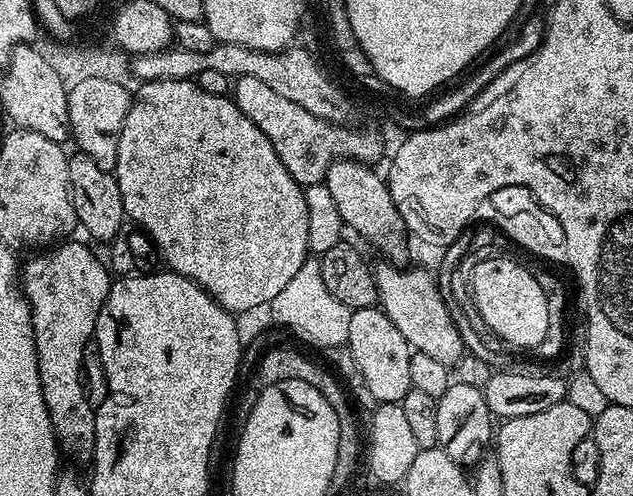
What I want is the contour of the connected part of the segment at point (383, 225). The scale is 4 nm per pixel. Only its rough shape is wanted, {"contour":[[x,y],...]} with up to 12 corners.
{"contour":[[337,159],[324,182],[343,224],[389,262],[408,232],[373,166]]}

